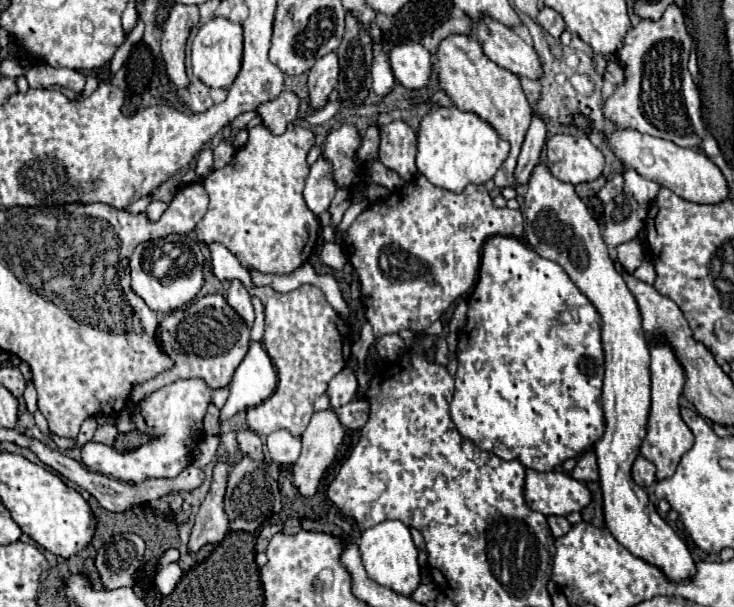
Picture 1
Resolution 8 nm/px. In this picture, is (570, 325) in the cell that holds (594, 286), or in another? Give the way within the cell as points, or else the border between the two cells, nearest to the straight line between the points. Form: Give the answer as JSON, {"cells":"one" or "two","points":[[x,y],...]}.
{"cells":"two","points":[[547,259],[560,264],[564,268],[572,282],[588,297],[588,300],[594,304],[596,310],[600,313],[601,341],[605,354],[605,368]]}

